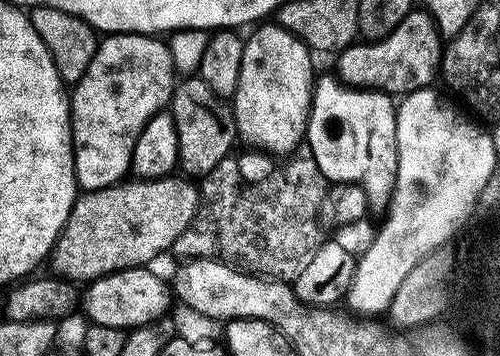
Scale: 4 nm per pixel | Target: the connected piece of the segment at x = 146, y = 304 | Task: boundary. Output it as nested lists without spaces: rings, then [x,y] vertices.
[[[148,266],[129,267],[125,271],[116,271],[110,275],[103,276],[102,279],[94,279],[88,284],[87,290],[83,295],[83,309],[89,313],[89,319],[99,325],[111,325],[112,327],[124,327],[132,329],[134,327],[143,327],[146,323],[156,323],[158,319],[166,314],[165,311],[169,307],[169,291],[171,295],[171,287],[168,287],[155,272],[149,271]]]

